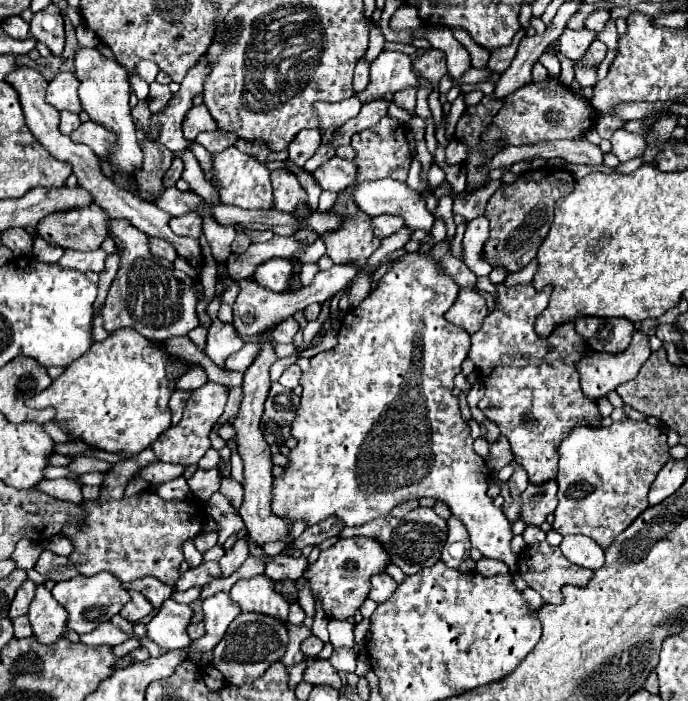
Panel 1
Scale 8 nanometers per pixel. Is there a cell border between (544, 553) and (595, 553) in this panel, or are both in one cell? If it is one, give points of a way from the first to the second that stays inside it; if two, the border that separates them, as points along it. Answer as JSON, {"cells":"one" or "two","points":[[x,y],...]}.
{"cells":"two","points":[[559,546],[560,550],[562,551],[562,554],[564,554],[564,556],[570,562],[583,566],[584,568],[592,569],[594,571]]}

